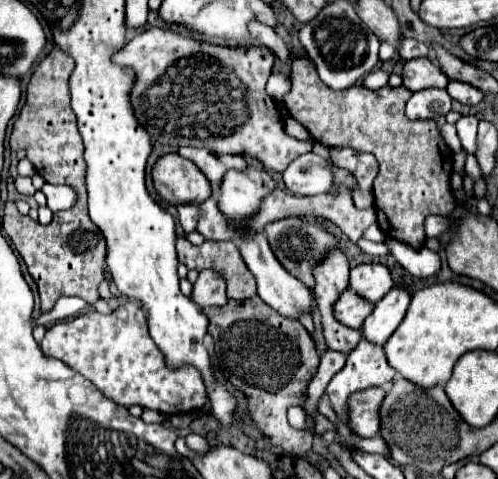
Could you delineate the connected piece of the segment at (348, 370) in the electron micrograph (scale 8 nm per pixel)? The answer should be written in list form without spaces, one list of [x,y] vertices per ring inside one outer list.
[[[362,338],[352,350],[352,356],[348,356],[346,366],[330,380],[326,394],[330,396],[336,414],[346,422],[348,396],[352,392],[366,390],[372,386],[384,386],[386,382],[392,382],[394,376],[396,372],[386,362],[384,346]]]

